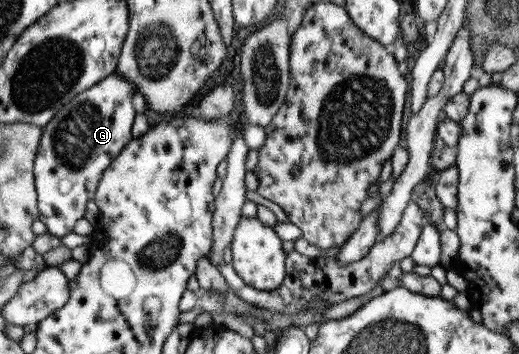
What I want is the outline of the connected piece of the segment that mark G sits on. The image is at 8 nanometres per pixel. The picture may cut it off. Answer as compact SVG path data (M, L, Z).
M112 73L92 87L76 94L68 103L55 110L52 119L42 127L42 134L33 159L33 180L37 193L37 219L44 223L49 234L62 237L72 232L74 223L84 215L86 203L93 199L102 172L133 138L131 127L136 111L130 101L134 94L135 87L129 81Z

